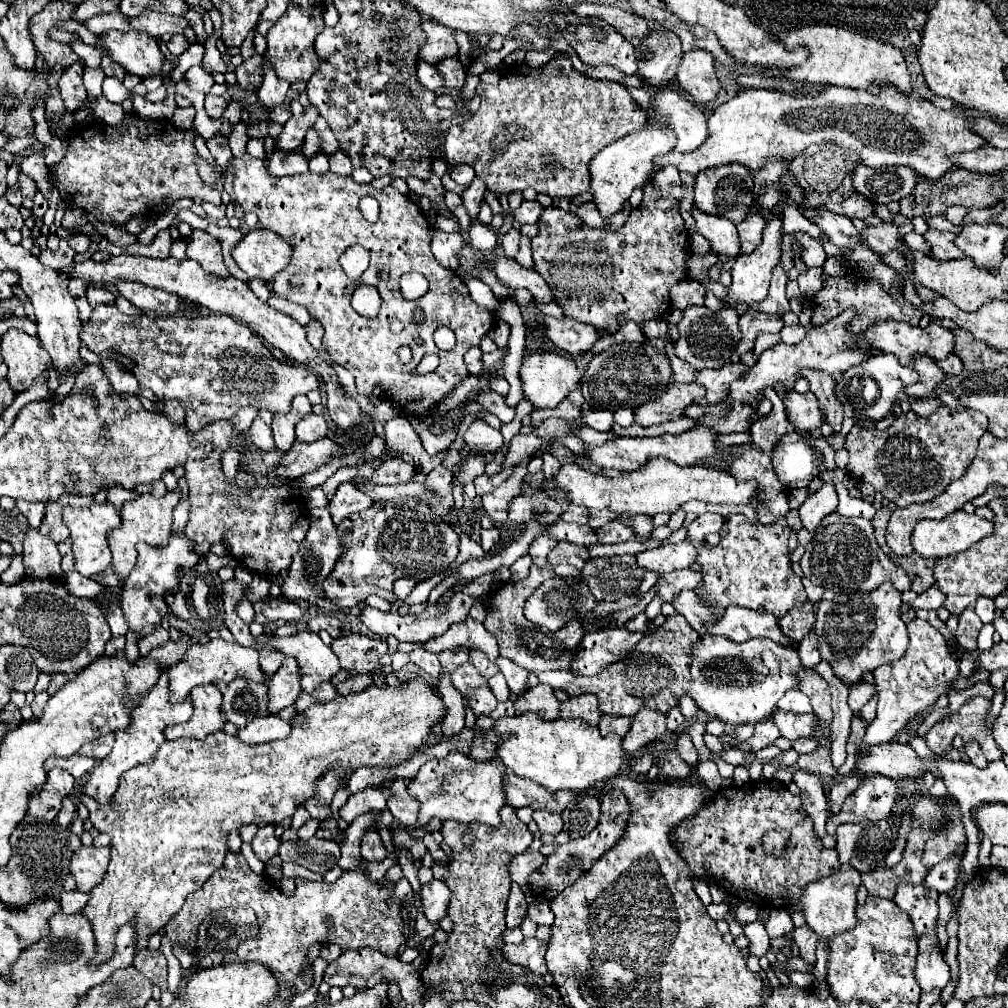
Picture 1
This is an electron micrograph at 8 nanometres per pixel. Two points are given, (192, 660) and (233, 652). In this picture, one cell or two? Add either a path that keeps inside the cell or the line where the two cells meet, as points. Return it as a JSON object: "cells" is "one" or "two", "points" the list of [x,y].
{"cells":"one","points":[[196,665],[218,658]]}

